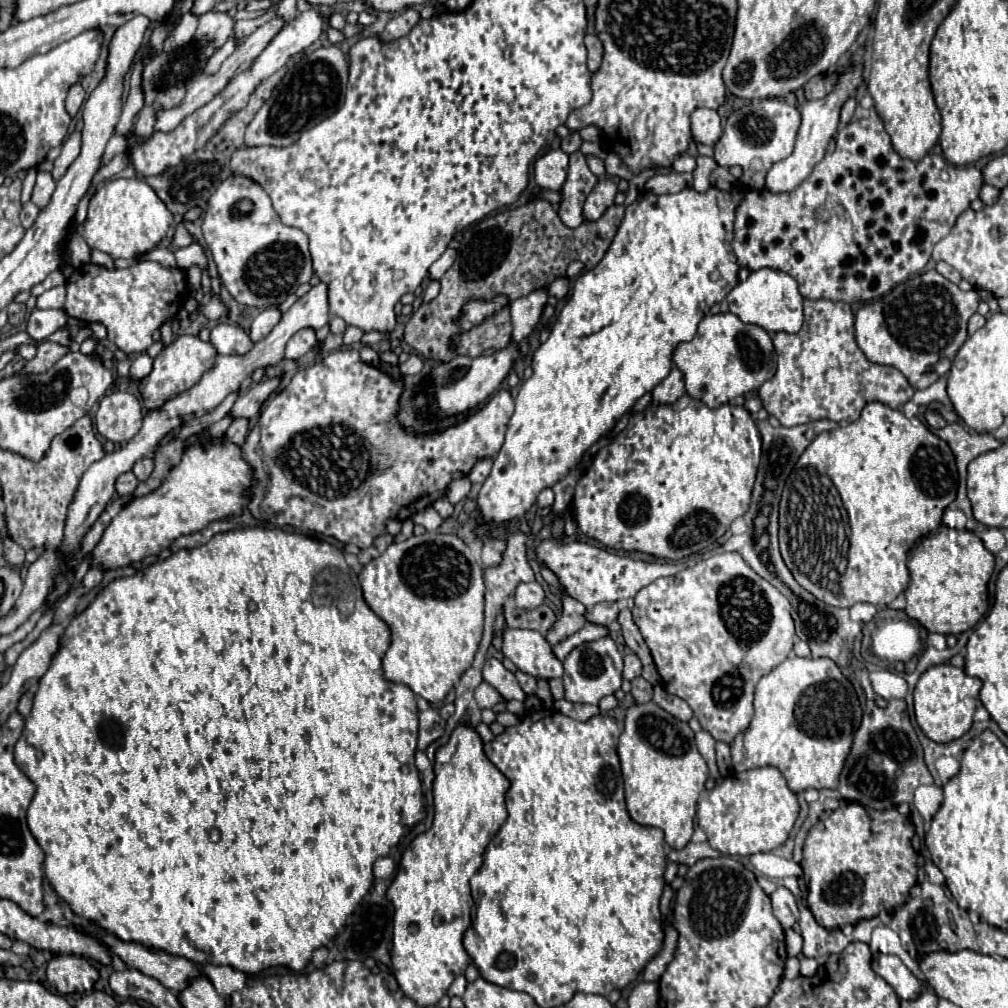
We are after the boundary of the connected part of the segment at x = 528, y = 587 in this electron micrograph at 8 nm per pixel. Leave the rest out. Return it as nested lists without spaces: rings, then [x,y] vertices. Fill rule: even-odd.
[[[537,582],[519,584],[517,590],[515,590],[515,602],[517,602],[519,608],[533,610],[533,608],[541,606],[543,600],[545,600],[545,590]]]

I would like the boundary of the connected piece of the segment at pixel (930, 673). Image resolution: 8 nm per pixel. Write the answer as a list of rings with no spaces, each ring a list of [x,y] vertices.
[[[939,664],[931,666],[927,672],[921,674],[915,686],[915,718],[919,728],[925,732],[927,738],[939,744],[953,742],[961,738],[973,724],[973,714],[979,702],[981,680],[967,676],[965,670],[955,668],[953,664]]]

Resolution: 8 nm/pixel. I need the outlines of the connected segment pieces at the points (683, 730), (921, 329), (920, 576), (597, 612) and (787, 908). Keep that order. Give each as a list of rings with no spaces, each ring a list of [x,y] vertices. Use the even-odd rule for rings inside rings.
[[[655,702],[633,704],[625,712],[617,754],[625,780],[629,816],[637,824],[661,828],[671,848],[683,848],[693,836],[697,798],[709,778],[709,768],[697,750],[695,734],[689,724],[677,720]]]
[[[927,270],[895,286],[883,298],[863,304],[855,312],[855,340],[869,362],[901,370],[915,390],[927,388],[939,378],[935,366],[945,360],[947,372],[947,364],[967,340],[967,320],[977,312],[977,304],[977,292],[963,292],[937,270]]]
[[[939,526],[909,552],[907,568],[911,574],[911,584],[905,590],[905,612],[929,632],[961,634],[973,628],[987,612],[987,584],[995,568],[995,558],[975,532]]]
[[[601,602],[593,606],[593,610],[587,614],[587,620],[601,624],[601,626],[609,626],[613,620],[617,620],[617,616],[619,616],[617,602]]]
[[[779,886],[769,898],[771,898],[771,904],[773,904],[775,918],[781,922],[783,928],[791,928],[799,918],[795,896],[787,888]]]

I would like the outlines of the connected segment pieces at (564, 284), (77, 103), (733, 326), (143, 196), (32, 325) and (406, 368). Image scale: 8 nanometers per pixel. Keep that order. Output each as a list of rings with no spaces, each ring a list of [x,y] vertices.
[[[563,276],[563,278],[557,278],[553,284],[549,284],[547,286],[547,294],[549,296],[555,296],[557,300],[561,300],[561,298],[565,298],[565,294],[569,292],[569,278],[567,276]]]
[[[73,84],[73,86],[69,88],[69,94],[67,94],[67,112],[69,112],[71,116],[75,116],[77,110],[81,108],[83,100],[85,100],[85,90],[81,88],[81,84]]]
[[[731,312],[707,314],[691,342],[681,342],[673,350],[673,364],[683,372],[685,390],[691,398],[699,398],[711,408],[717,408],[735,396],[743,396],[769,380],[775,374],[777,354],[769,334],[755,324],[741,322]]]
[[[119,178],[105,182],[91,198],[83,238],[91,250],[101,250],[111,258],[135,258],[155,248],[171,228],[173,214],[145,180]]]
[[[35,308],[29,314],[27,322],[27,334],[35,340],[35,344],[45,342],[57,328],[67,324],[67,314],[63,316],[63,310],[39,310]]]
[[[411,354],[405,364],[399,364],[399,368],[401,368],[403,376],[407,376],[407,374],[419,374],[421,372],[421,358],[417,354]]]

